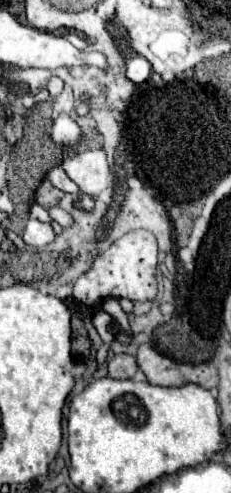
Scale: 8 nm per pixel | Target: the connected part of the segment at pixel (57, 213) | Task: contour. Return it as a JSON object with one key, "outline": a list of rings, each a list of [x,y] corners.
{"outline":[[[51,207],[49,213],[51,213],[51,217],[53,217],[63,229],[67,229],[67,227],[73,225],[73,217],[71,217],[65,209],[61,209],[61,207]]]}

